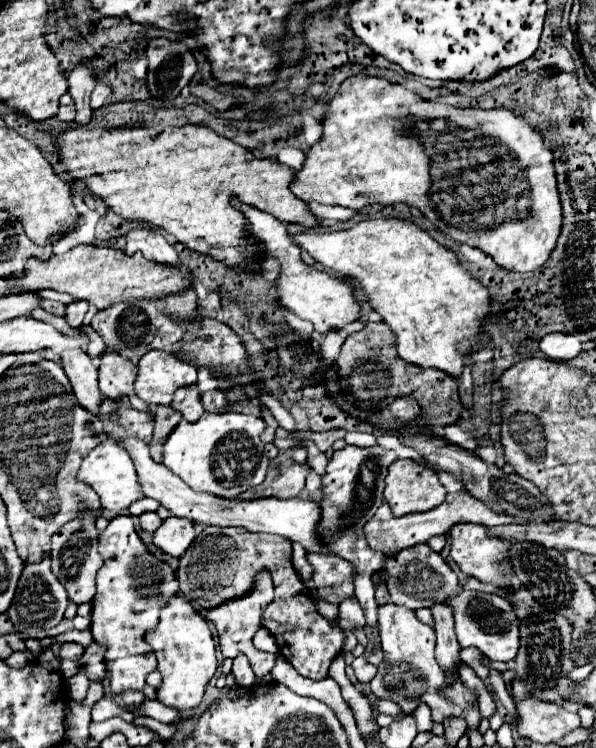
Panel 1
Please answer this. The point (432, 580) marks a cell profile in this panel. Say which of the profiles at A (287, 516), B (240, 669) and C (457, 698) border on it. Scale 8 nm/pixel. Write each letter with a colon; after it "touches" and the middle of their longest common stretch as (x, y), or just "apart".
A: apart
B: apart
C: touches (402, 605)

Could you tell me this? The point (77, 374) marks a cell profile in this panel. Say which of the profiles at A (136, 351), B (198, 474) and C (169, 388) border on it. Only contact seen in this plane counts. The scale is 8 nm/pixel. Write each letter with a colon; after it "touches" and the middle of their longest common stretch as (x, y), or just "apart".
A: apart
B: apart
C: apart

